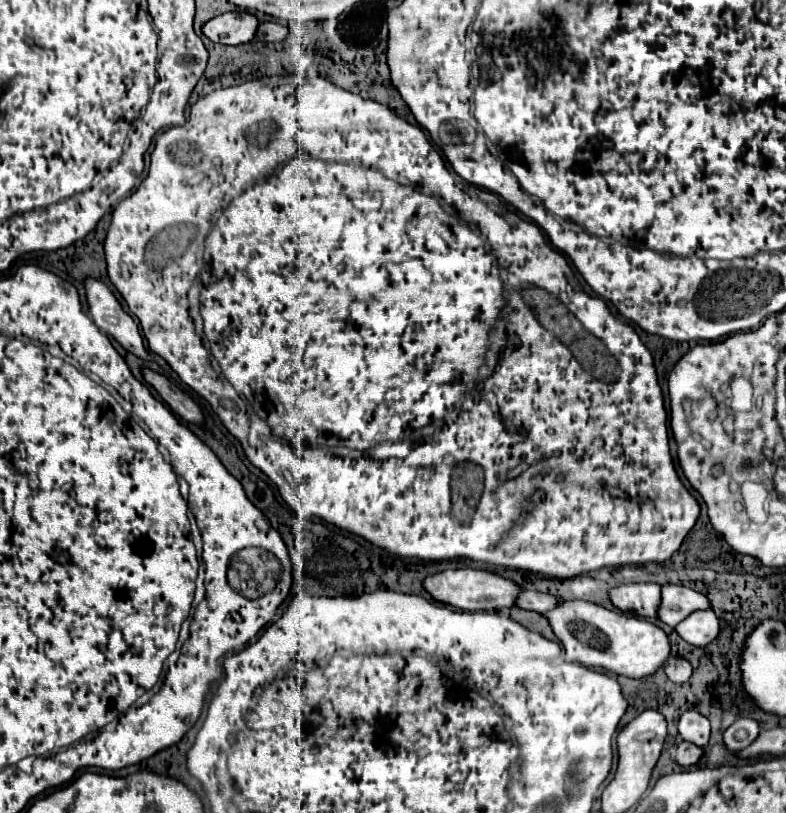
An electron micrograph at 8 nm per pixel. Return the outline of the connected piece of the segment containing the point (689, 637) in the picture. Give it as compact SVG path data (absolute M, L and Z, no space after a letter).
M696 610L676 626L676 632L688 644L702 648L718 636L720 624L712 610Z

